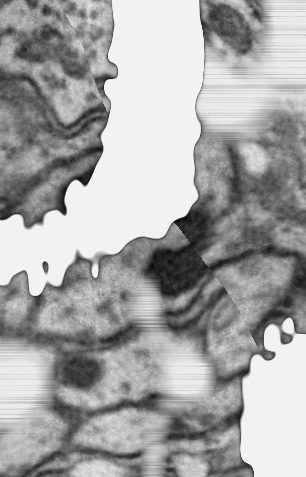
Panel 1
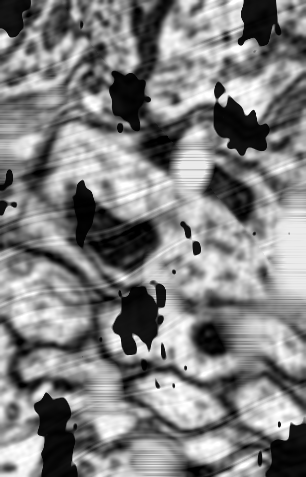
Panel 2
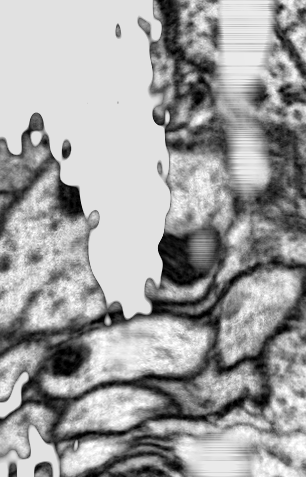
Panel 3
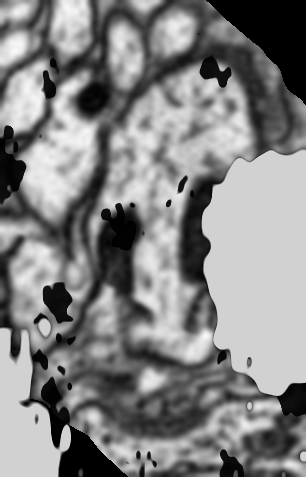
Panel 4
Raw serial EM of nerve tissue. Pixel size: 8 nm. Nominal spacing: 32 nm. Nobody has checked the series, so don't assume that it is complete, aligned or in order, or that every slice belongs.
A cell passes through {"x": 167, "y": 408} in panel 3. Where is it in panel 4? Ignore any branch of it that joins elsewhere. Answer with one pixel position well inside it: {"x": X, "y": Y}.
{"x": 22, "y": 108}

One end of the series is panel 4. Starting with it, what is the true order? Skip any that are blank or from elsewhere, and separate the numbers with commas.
4, 2, 1, 3

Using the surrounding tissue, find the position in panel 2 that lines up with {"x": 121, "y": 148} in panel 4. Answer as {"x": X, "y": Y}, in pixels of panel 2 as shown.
{"x": 188, "y": 281}

